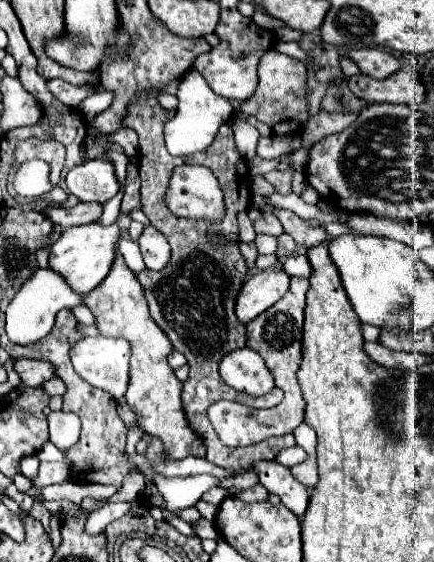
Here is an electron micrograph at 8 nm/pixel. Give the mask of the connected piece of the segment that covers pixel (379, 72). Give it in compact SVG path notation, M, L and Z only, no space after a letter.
M354 49L348 55L358 63L362 73L374 79L386 79L402 67L402 63L392 53L382 49Z

